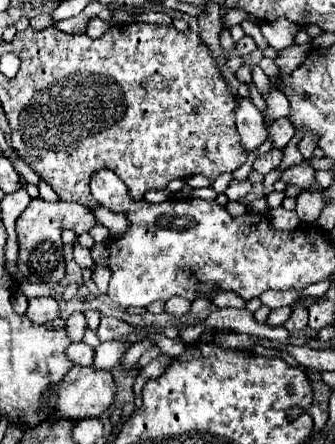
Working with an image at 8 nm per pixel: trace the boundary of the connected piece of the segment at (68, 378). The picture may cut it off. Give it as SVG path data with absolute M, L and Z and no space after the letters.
M75 365L65 375L65 379L61 383L53 385L51 389L55 389L55 397L57 397L55 415L75 419L75 421L81 421L81 419L87 419L87 417L97 417L103 411L107 411L113 405L113 399L115 399L115 393L117 393L111 371L97 369L95 365L89 365L89 367Z

